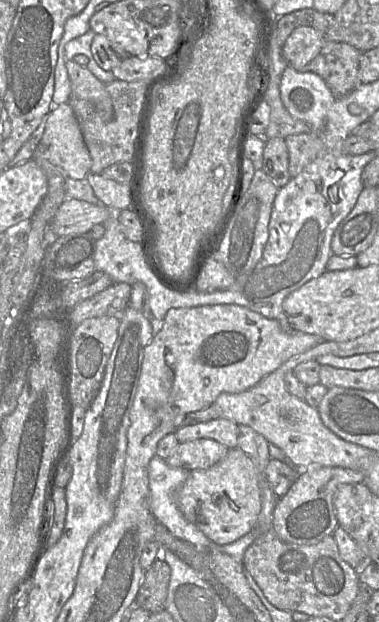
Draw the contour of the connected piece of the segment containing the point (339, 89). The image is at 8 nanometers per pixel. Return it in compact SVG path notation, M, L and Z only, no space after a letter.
M329 41L311 62L299 69L299 72L319 75L334 97L344 97L362 84L359 79L361 53L350 44Z

